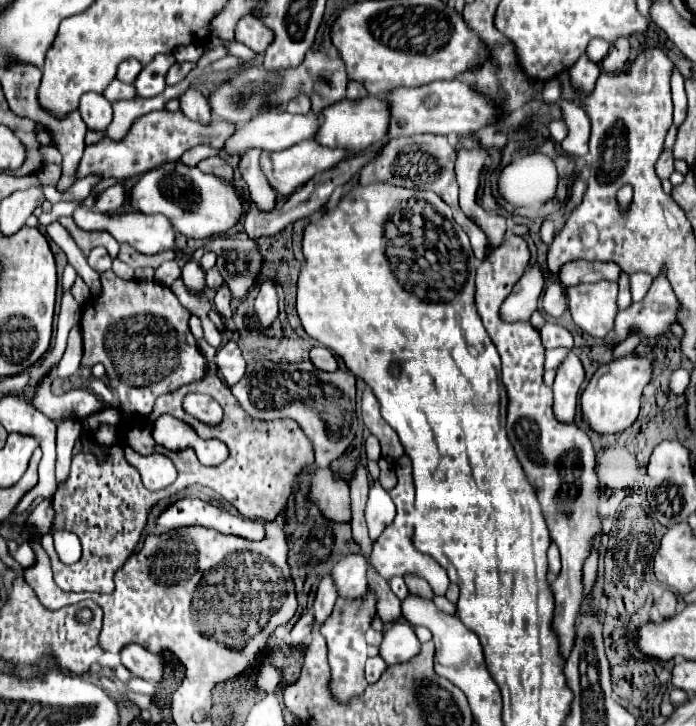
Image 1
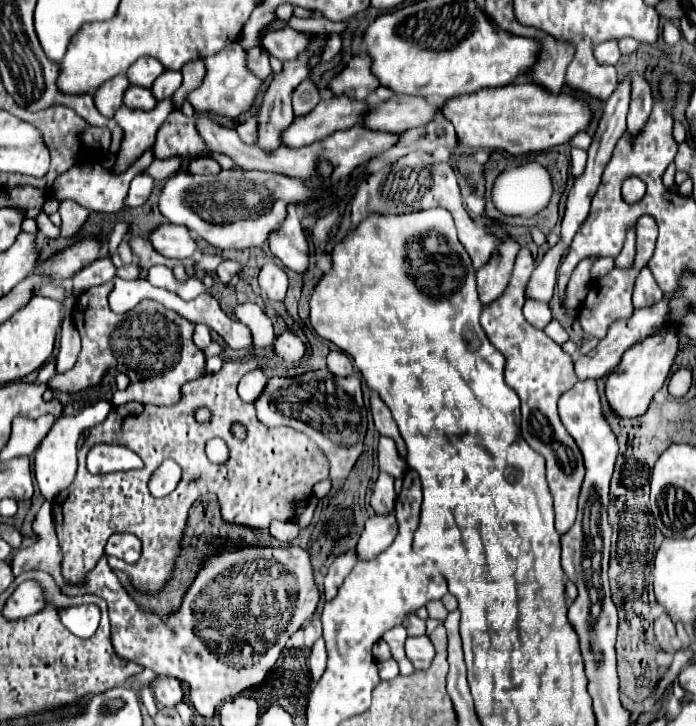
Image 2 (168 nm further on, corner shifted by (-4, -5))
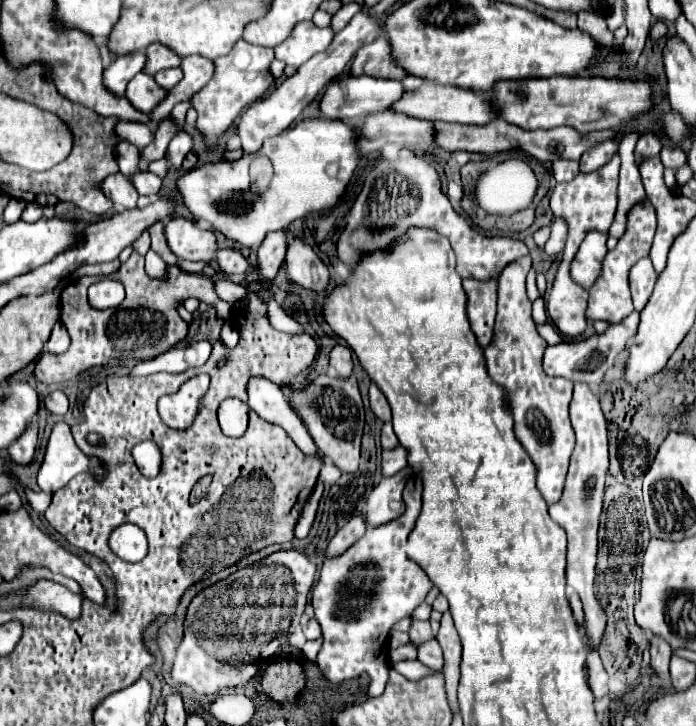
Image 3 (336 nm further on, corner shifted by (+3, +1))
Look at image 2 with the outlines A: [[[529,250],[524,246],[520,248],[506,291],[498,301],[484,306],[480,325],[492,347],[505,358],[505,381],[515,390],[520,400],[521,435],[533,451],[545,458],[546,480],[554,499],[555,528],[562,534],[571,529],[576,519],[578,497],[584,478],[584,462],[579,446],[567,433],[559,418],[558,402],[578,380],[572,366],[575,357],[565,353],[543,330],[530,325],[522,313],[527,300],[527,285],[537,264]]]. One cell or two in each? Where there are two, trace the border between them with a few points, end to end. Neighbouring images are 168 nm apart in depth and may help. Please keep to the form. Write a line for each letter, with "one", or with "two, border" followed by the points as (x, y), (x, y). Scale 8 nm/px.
A: one

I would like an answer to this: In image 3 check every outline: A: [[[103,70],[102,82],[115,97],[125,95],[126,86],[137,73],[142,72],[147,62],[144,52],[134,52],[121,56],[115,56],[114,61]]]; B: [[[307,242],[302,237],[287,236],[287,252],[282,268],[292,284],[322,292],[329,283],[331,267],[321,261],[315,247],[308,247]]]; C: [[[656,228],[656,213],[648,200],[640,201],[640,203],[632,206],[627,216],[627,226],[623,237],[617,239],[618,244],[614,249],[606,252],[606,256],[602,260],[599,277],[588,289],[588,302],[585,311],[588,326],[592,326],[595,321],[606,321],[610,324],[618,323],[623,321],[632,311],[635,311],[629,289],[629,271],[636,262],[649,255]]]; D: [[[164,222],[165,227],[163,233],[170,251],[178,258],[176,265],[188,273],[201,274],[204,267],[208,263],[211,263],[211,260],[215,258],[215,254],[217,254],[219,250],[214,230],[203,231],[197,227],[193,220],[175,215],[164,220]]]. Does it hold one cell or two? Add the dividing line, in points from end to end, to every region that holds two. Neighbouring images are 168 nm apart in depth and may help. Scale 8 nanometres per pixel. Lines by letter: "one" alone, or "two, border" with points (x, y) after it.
A: one
B: one
C: one
D: two, border (178, 259), (202, 260), (206, 264)

